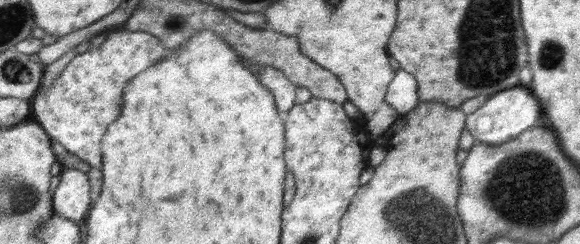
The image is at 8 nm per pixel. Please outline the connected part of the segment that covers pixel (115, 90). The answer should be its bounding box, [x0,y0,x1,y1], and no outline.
[31,28,164,168]

